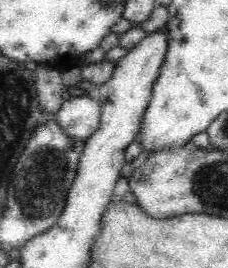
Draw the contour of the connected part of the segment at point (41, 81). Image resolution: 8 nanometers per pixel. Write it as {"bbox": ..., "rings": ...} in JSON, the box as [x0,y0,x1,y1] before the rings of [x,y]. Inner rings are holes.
{"bbox":[35,64,65,114],"rings":[[[38,64],[39,69],[35,71],[35,85],[37,88],[37,97],[42,110],[50,111],[56,114],[65,101],[63,99],[64,83],[60,75],[60,67],[52,67],[47,64]]]}

